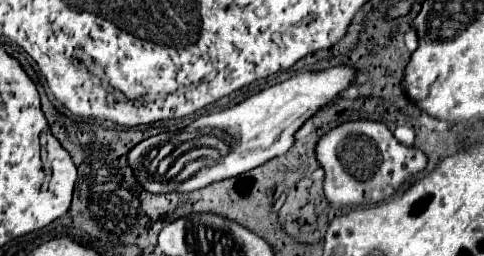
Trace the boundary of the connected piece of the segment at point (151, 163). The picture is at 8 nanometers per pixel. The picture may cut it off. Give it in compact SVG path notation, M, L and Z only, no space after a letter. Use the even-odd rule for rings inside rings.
M349 66L297 74L261 90L233 108L201 116L181 132L165 132L139 142L127 152L127 164L133 168L139 184L153 194L193 192L213 182L245 174L285 154L293 146L293 136L303 122L321 106L329 104L351 80L355 80L355 70ZM219 144L223 144L223 148L217 148Z

